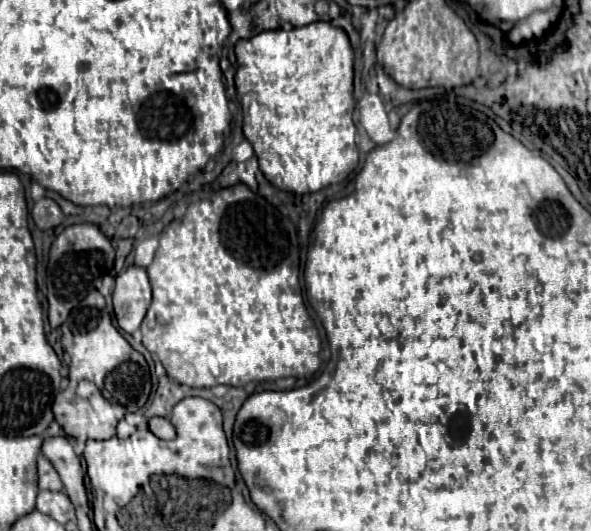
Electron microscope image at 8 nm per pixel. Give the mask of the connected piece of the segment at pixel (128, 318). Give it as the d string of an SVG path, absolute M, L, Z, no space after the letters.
M138 266L126 268L116 278L116 288L112 298L114 298L114 314L118 326L128 334L138 330L152 302L150 280L146 270Z

